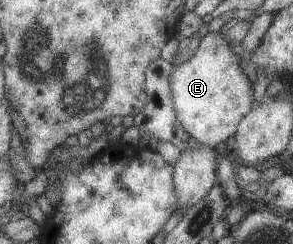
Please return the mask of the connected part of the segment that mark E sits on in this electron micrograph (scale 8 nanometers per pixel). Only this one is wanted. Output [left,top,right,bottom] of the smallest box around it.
[169,32,255,149]

